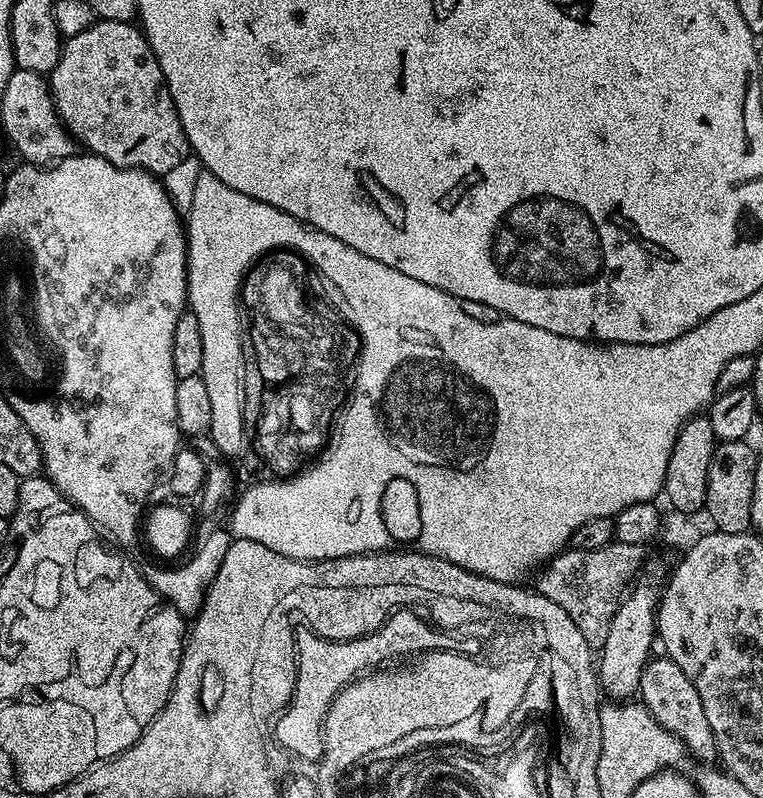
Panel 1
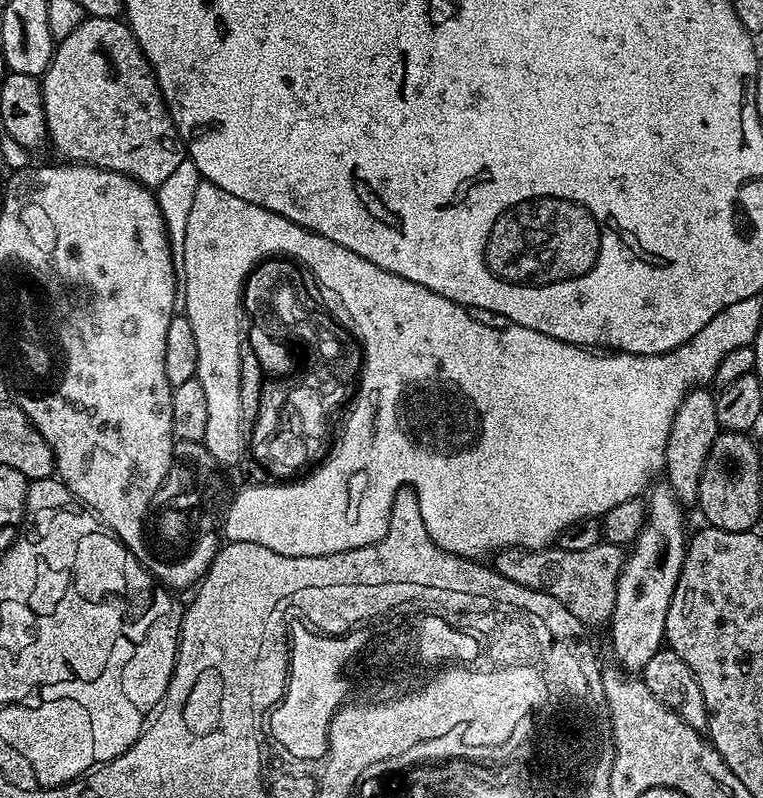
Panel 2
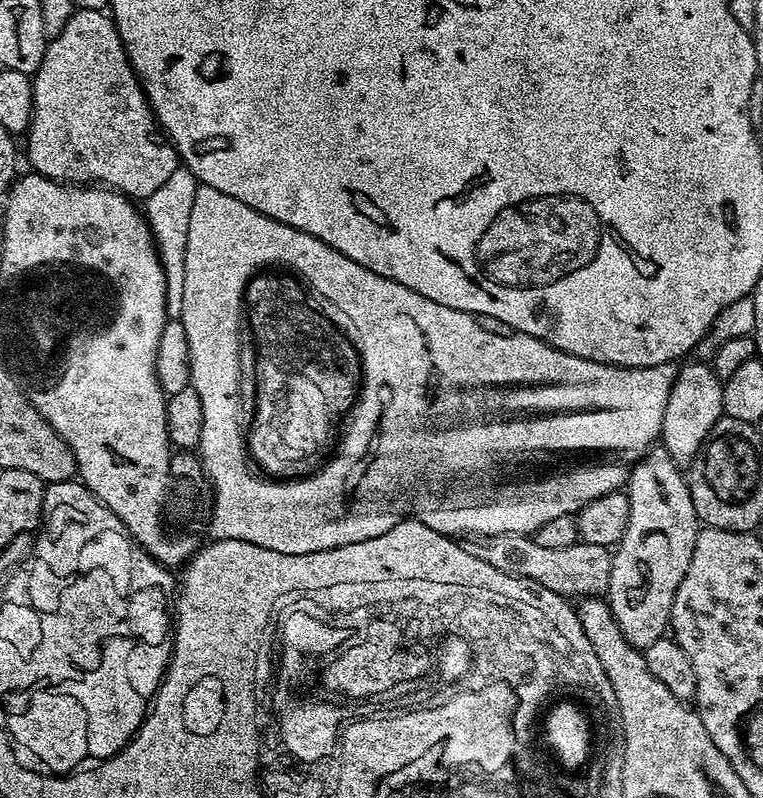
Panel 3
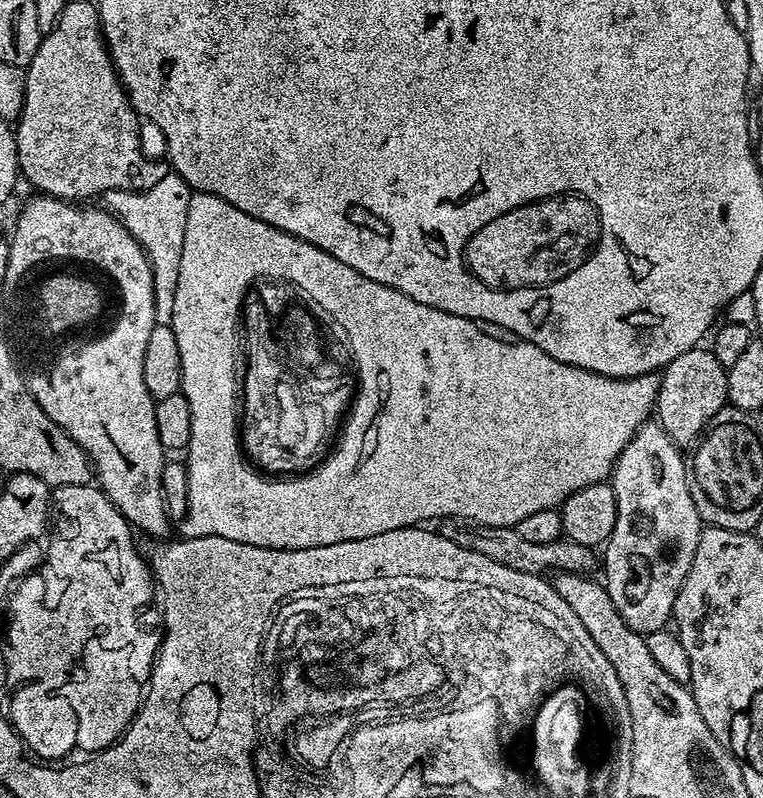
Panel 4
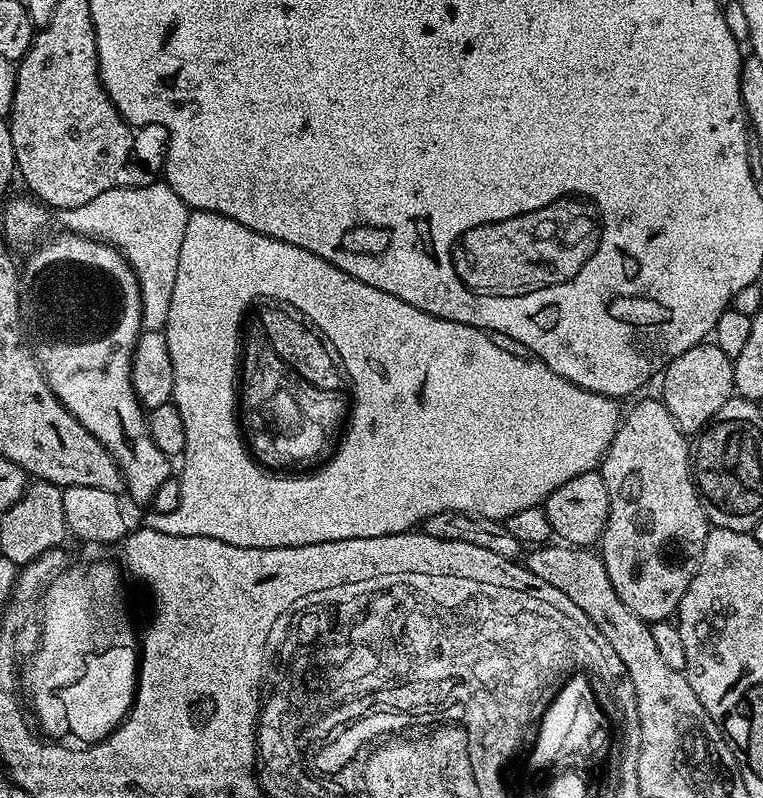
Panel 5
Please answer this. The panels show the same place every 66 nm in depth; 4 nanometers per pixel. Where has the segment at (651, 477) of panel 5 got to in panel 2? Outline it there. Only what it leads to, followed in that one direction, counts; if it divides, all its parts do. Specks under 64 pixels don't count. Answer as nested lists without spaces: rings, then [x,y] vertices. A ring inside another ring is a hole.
[[[655,488],[647,493],[644,525],[624,557],[624,568],[616,583],[616,597],[612,603],[610,629],[614,660],[632,674],[643,670],[646,662],[650,662],[665,643],[666,610],[670,610],[670,598],[674,598],[674,586],[678,586],[684,565],[685,509],[671,488]]]

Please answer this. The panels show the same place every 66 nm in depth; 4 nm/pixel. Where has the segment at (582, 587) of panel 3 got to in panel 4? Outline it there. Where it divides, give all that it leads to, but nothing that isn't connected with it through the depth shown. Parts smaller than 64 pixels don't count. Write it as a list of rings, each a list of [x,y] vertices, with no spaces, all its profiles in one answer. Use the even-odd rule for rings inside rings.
[[[449,516],[439,521],[438,531],[442,538],[450,538],[450,542],[454,542],[454,546],[462,546],[464,549],[474,550],[474,554],[482,554],[494,562],[502,562],[502,566],[510,566],[510,570],[537,574],[557,572],[588,574],[593,571],[591,568],[595,564],[597,567],[598,564],[598,556],[593,549],[567,538],[561,538],[552,544],[542,546],[535,542],[525,542],[522,534],[518,534],[515,528],[474,524],[470,520],[463,520],[457,516]]]

